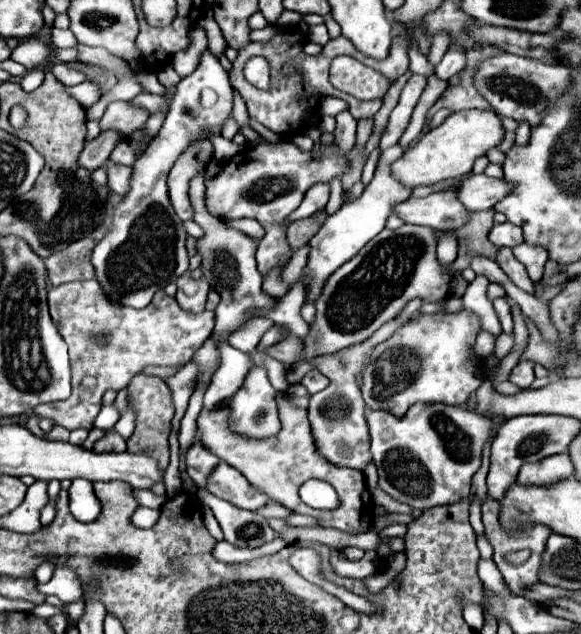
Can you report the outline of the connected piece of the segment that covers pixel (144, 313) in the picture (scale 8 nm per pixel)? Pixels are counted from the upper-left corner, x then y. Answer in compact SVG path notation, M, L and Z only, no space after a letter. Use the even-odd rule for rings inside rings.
M97 280L69 282L51 288L49 312L59 334L69 346L73 392L67 400L37 406L33 414L55 416L55 424L67 430L91 430L93 420L101 410L101 398L107 390L119 392L127 388L129 380L147 366L185 366L213 332L213 312L187 314L179 308L177 300L167 296L163 290L159 290L143 310L117 306L107 300ZM95 334L105 334L107 342L93 342L89 336Z

